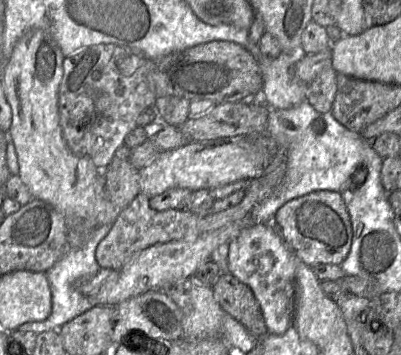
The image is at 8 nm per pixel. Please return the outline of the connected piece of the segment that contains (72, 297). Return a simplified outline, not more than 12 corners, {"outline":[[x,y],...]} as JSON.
{"outline":[[112,225],[46,271],[49,317],[21,324],[37,335],[58,330],[93,308],[75,288],[101,269],[95,251]]}

